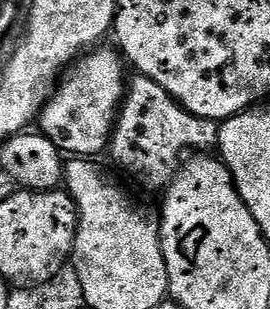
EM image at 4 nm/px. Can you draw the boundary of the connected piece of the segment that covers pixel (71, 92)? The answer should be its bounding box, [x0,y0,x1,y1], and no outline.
[36,49,128,156]

